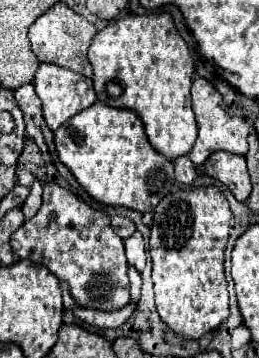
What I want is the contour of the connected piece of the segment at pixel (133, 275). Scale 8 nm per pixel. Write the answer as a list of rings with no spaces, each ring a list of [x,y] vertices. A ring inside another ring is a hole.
[[[129,265],[129,271],[127,271],[127,277],[131,281],[131,301],[139,301],[139,291],[141,291],[141,273]]]

